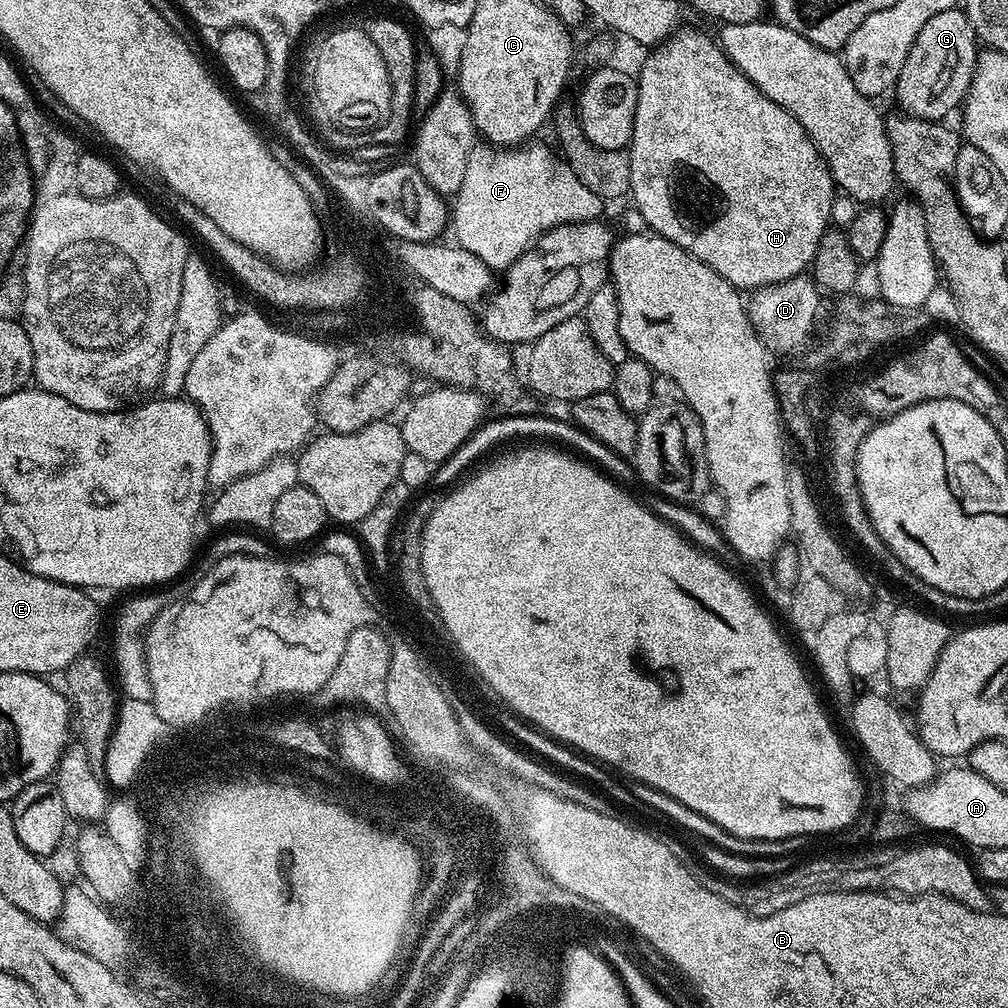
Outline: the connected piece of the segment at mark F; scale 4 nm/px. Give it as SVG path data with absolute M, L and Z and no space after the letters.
M528 142L523 146L509 147L507 150L501 150L496 146L473 147L470 158L466 162L466 174L462 178L462 186L457 190L454 203L451 205L450 232L456 235L456 238L454 238L455 243L460 245L462 250L468 250L475 257L480 258L482 262L486 263L493 270L506 270L527 248L531 248L544 233L552 228L557 228L560 224L580 224L583 220L600 220L602 216L600 211L606 208L605 201L601 200L598 194L594 194L594 190L586 190L586 186L582 186L582 182L578 182L578 178L572 173L572 169L568 167L563 159L557 158L557 160L552 160L551 150L544 144L536 143Z

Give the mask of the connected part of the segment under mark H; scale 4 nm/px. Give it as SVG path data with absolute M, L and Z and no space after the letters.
M681 27L649 52L652 53L645 58L644 65L636 76L638 106L634 114L632 143L627 149L630 158L631 203L642 212L655 235L682 246L694 258L706 262L710 270L729 280L738 290L765 288L767 284L777 284L801 275L816 256L818 242L822 242L822 234L829 231L834 185L830 170L824 164L820 151L814 146L806 130L802 130L798 118L794 118L794 114L778 106L778 102L766 98L766 94L762 94L762 90L758 90L758 86L754 86L754 82L746 78L746 74L742 74L732 65L719 43L696 28Z

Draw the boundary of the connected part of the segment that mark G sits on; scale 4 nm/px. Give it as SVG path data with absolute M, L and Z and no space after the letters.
M957 6L935 14L918 31L906 56L905 65L894 87L894 95L900 103L899 111L905 116L917 116L923 120L943 121L952 111L963 105L972 75L976 69L978 37L963 7Z

